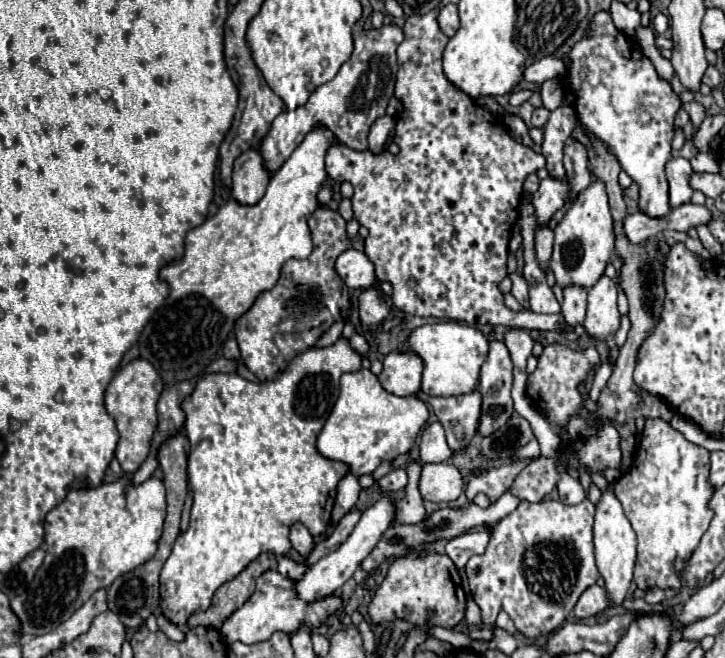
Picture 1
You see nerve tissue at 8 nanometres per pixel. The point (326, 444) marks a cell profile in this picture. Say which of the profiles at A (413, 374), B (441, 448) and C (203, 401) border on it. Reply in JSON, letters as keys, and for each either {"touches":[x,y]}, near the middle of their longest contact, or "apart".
{"A":{"touches":[391,391]},"B":{"touches":[421,431]},"C":{"touches":[326,420]}}

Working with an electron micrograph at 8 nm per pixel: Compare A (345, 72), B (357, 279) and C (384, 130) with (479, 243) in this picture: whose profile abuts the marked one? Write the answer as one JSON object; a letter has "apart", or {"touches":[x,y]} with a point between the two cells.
{"A":{"touches":[396,61]},"B":{"touches":[370,261]},"C":{"touches":[393,129]}}

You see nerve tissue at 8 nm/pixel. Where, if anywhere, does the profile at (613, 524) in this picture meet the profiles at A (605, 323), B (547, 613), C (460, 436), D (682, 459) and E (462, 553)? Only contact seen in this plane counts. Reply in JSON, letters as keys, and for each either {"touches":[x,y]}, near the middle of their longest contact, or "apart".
{"A":"apart","B":{"touches":[593,543]},"C":"apart","D":{"touches":[631,528]},"E":"apart"}

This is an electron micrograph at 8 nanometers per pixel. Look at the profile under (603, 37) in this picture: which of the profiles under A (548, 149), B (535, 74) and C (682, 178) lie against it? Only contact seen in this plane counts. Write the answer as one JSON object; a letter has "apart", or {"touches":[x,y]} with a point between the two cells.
{"A":{"touches":[574,113]},"B":{"touches":[565,67]},"C":{"touches":[667,182]}}

